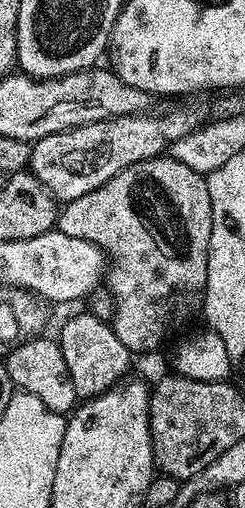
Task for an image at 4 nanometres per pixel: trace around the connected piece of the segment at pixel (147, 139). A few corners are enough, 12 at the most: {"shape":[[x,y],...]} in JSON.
{"shape":[[196,100],[46,134],[28,168],[57,201],[171,149]]}

